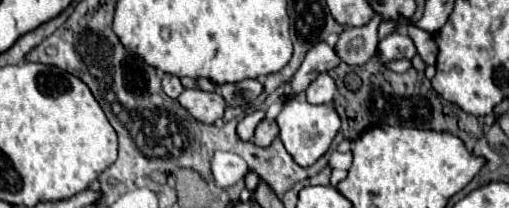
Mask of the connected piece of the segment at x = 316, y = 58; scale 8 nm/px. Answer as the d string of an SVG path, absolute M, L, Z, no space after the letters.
M318 42L316 46L312 46L312 50L308 50L300 70L296 72L294 80L290 82L290 90L288 94L294 96L302 96L306 86L322 72L334 70L340 64L340 56L336 54L334 46L330 46L328 42Z

